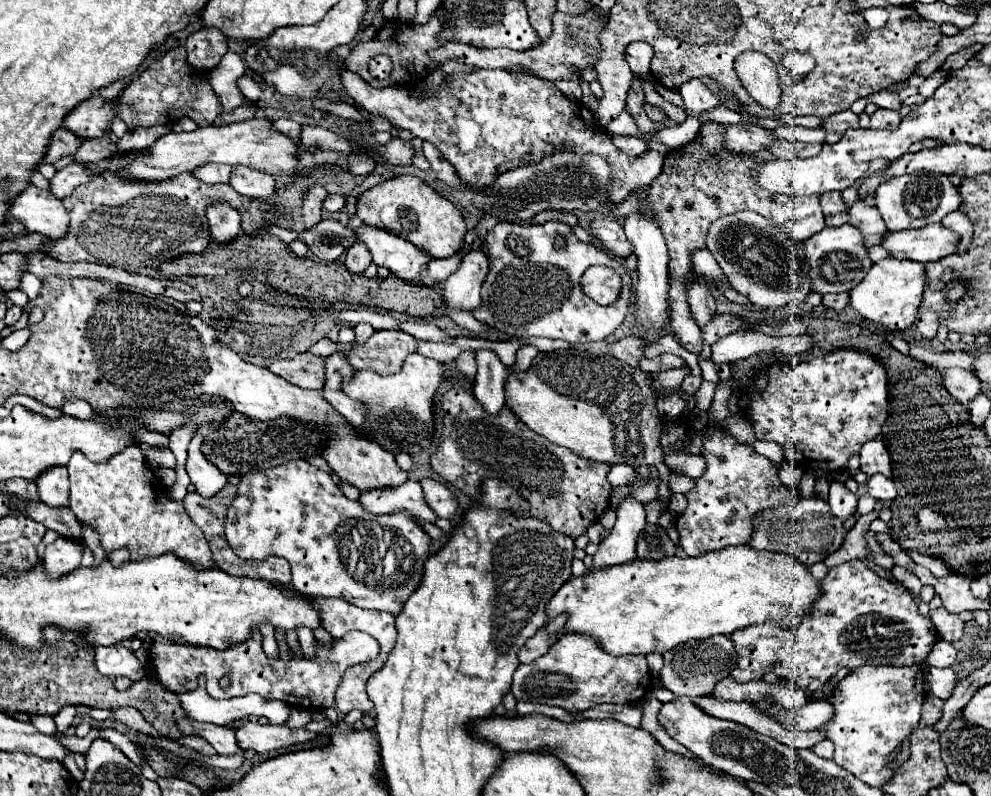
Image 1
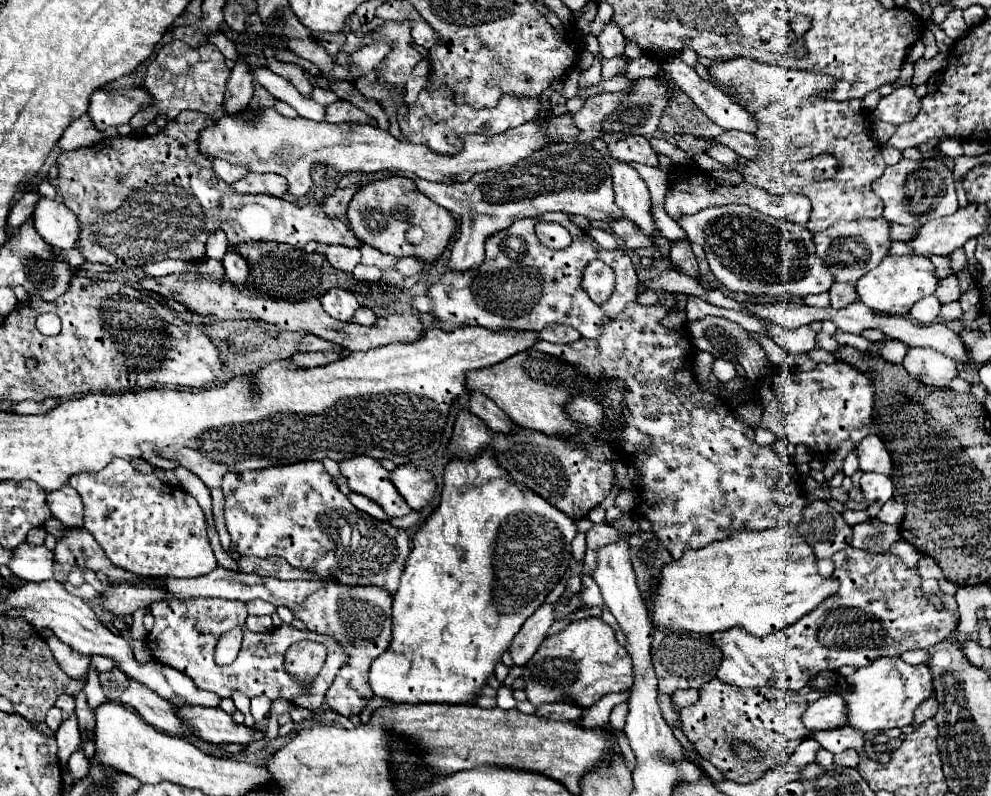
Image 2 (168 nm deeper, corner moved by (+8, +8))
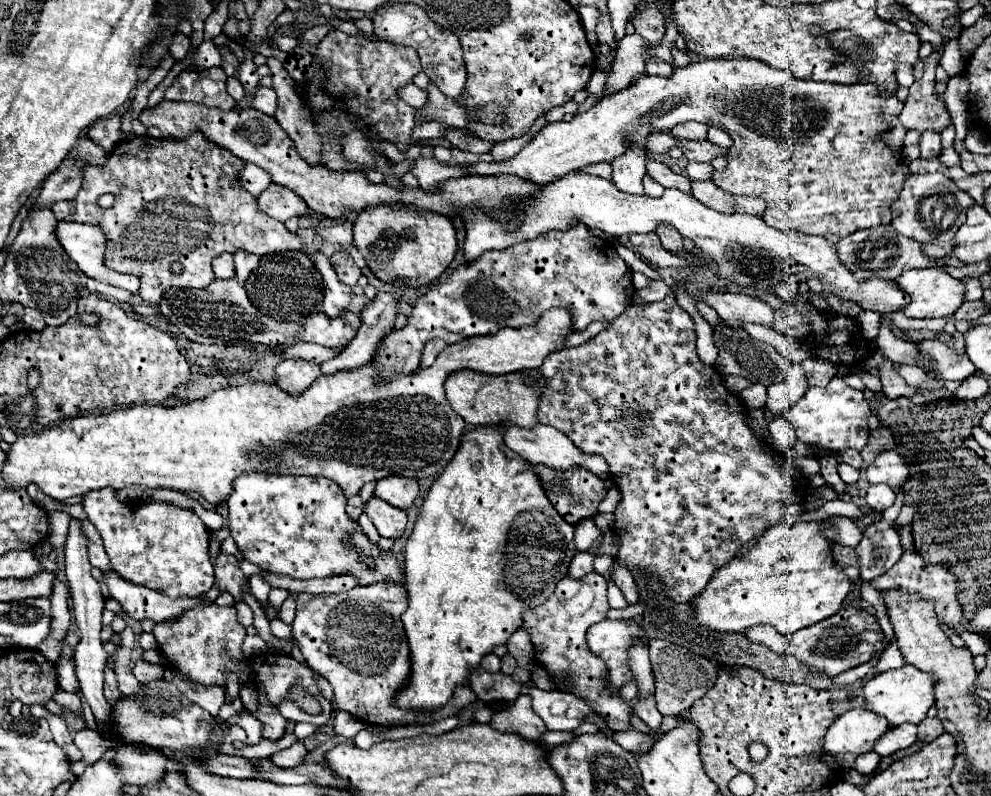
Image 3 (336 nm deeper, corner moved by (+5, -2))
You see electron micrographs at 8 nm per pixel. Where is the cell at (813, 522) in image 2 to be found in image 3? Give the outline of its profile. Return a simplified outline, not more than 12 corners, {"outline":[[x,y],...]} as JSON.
{"outline":[[833,544],[839,566],[857,566],[857,554],[849,546]]}

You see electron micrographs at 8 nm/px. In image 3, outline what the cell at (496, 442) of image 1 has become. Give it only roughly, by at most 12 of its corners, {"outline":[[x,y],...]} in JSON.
{"outline":[[533,466],[565,522],[597,514],[601,478],[581,466]]}

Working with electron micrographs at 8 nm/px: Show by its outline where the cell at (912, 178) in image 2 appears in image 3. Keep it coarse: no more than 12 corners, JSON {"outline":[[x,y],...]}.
{"outline":[[911,174],[891,226],[949,242],[975,200],[945,174]]}

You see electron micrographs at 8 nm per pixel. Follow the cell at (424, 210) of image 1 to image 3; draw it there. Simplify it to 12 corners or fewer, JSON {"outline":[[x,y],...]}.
{"outline":[[363,210],[353,240],[399,288],[431,284],[457,252],[447,216]]}

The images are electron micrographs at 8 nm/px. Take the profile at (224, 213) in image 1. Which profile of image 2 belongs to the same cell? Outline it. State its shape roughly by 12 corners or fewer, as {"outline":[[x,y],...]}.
{"outline":[[222,230],[208,236],[206,256],[222,260],[228,238]]}

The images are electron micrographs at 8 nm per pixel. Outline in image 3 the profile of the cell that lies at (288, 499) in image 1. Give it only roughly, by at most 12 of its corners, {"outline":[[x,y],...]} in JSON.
{"outline":[[243,474],[245,560],[295,580],[403,582],[327,478]]}

